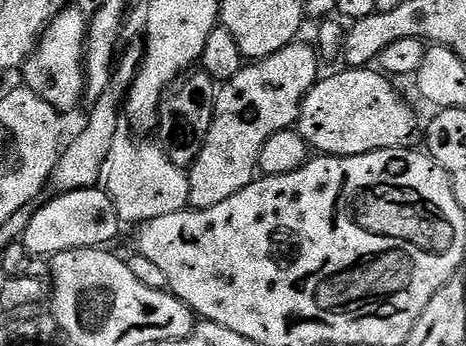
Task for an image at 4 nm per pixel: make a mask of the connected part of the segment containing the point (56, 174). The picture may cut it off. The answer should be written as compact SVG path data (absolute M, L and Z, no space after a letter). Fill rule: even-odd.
M141 41L127 44L125 52L122 50L116 56L115 66L112 68L110 84L107 85L106 92L88 108L89 120L86 121L85 128L70 143L68 140L64 144L55 169L51 169L51 177L45 183L44 194L46 196L66 195L79 189L97 187L102 182L101 170L105 168L109 150L119 130L117 115L119 119L119 112L122 110L131 85L135 81L144 60L145 44Z

